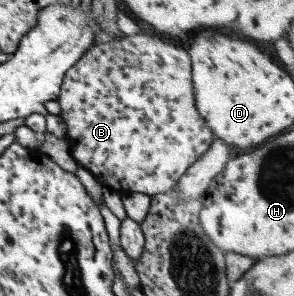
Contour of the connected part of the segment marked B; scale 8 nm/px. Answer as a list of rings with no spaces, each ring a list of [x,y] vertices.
[[[146,30],[140,31],[132,36],[123,36],[114,40],[102,39],[88,48],[88,51],[69,70],[66,70],[62,83],[60,84],[59,94],[56,103],[60,107],[59,116],[66,125],[65,135],[67,136],[70,155],[76,163],[87,170],[95,179],[107,189],[118,193],[120,197],[128,193],[136,192],[148,197],[168,192],[184,171],[194,163],[194,160],[201,158],[205,151],[209,149],[214,135],[208,126],[203,123],[203,117],[198,113],[194,105],[193,85],[191,80],[191,61],[188,53],[172,41],[162,41],[164,37],[158,37]]]

